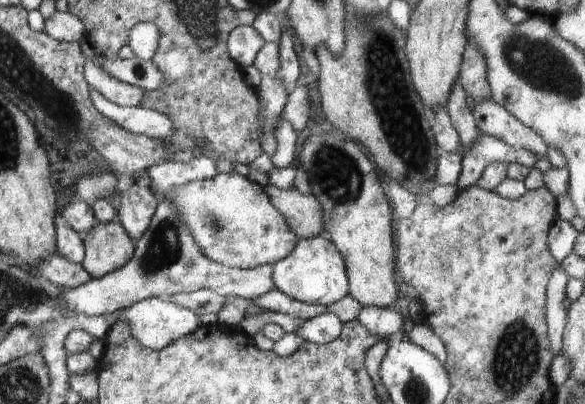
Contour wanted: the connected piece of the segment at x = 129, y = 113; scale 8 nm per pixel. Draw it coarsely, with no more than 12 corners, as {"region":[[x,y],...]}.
{"region":[[90,87],[94,107],[135,134],[170,140],[174,124],[142,106],[119,106]]}

